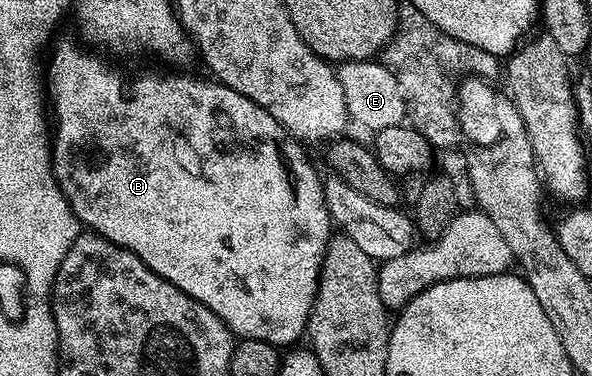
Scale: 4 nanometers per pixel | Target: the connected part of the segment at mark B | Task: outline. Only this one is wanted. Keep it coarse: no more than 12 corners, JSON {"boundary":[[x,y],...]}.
{"boundary":[[49,57],[86,230],[296,346],[331,236],[302,142],[216,79]]}

